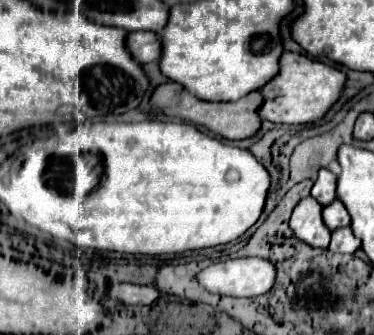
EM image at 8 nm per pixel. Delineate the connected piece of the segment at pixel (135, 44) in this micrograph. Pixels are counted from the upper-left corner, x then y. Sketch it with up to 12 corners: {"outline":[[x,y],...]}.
{"outline":[[130,31],[128,53],[138,63],[160,57],[152,31]]}

